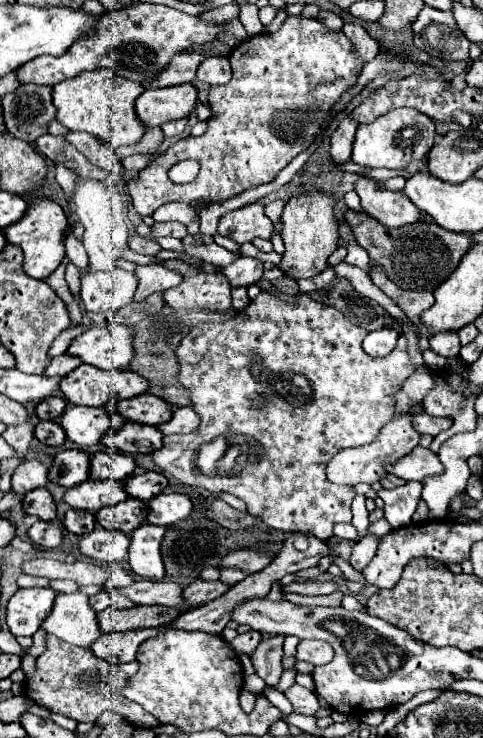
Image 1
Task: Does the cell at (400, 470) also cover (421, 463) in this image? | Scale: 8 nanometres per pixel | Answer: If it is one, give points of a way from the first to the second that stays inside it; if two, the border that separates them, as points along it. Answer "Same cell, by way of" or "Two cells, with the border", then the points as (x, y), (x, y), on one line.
Same cell, by way of (411, 467)

